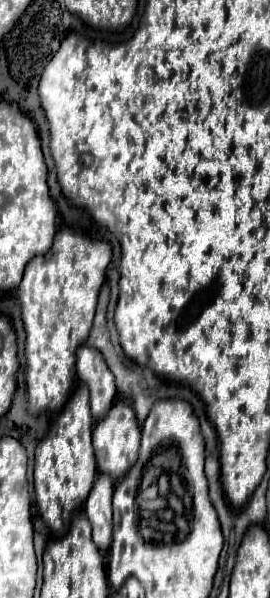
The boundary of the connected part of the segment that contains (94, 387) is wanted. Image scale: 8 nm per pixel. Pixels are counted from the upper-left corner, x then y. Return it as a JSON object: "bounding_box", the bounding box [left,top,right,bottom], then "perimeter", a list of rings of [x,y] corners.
{"bounding_box":[76,345,116,421],"perimeter":[[[82,345],[76,355],[76,373],[78,373],[78,379],[90,391],[92,417],[96,421],[102,419],[116,401],[114,375],[110,373],[104,357],[96,349]]]}

